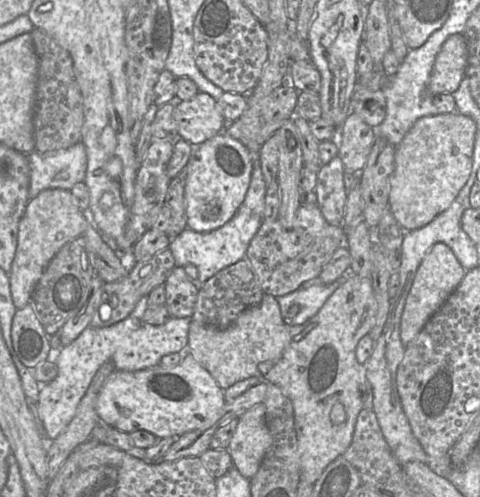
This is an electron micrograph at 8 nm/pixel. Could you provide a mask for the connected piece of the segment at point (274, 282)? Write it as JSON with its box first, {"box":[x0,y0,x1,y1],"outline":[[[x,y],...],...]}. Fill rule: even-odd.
{"box":[245,205,347,297],"outline":[[[301,205],[292,228],[284,228],[279,220],[263,221],[247,248],[245,259],[256,273],[262,291],[279,297],[298,290],[304,282],[318,278],[323,266],[340,247],[347,247],[345,230],[341,226],[329,224],[317,205]]]}

